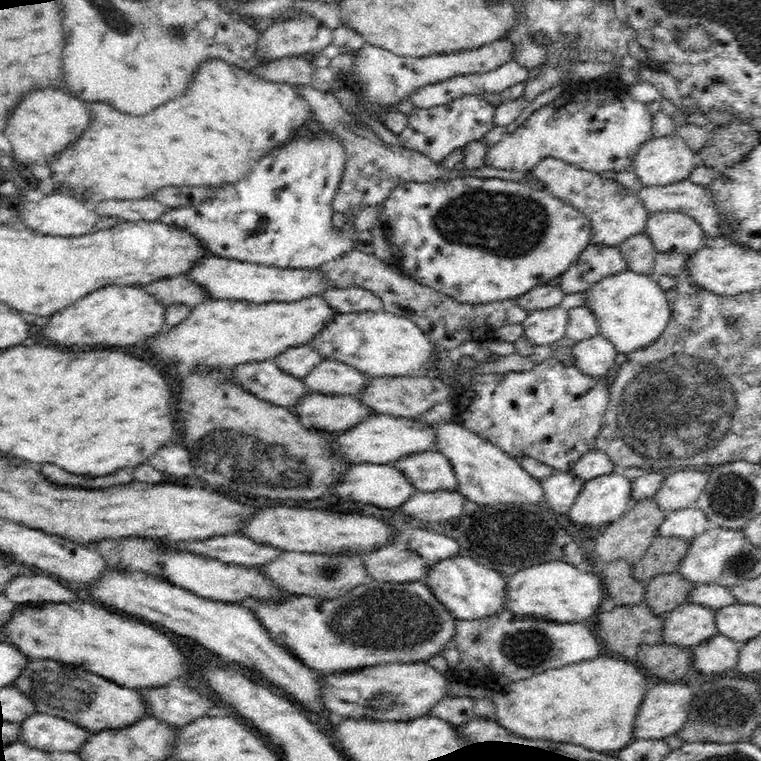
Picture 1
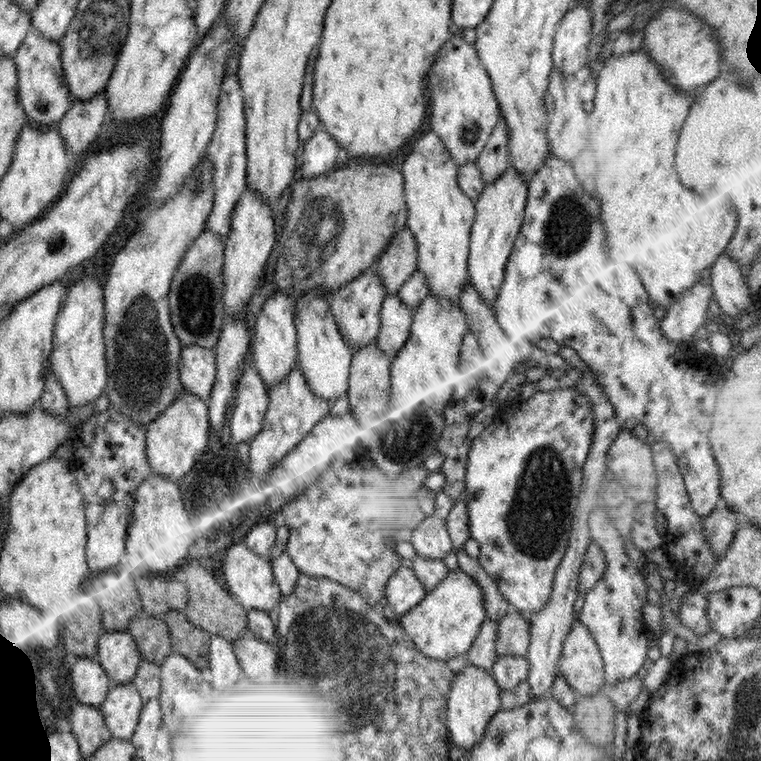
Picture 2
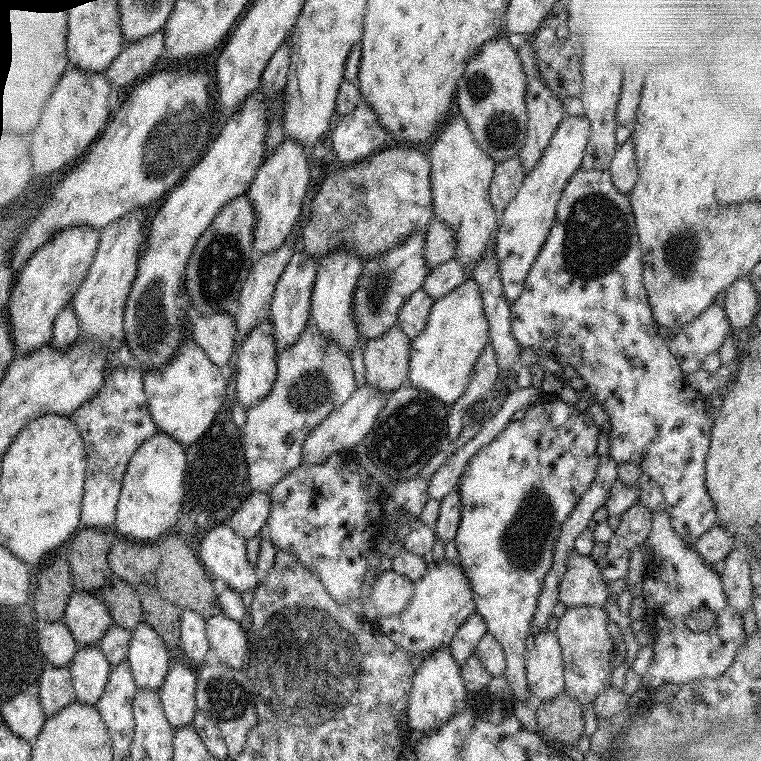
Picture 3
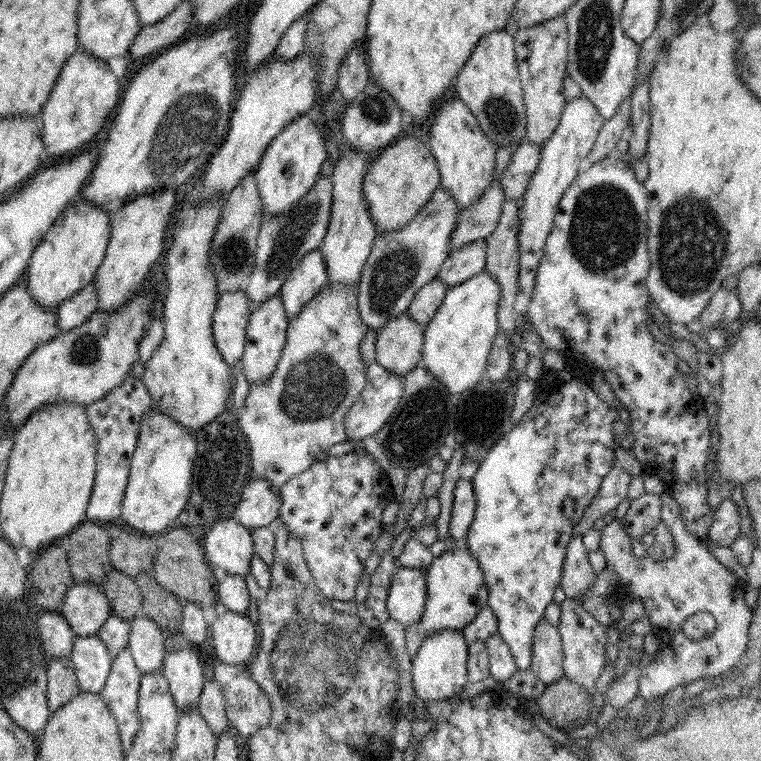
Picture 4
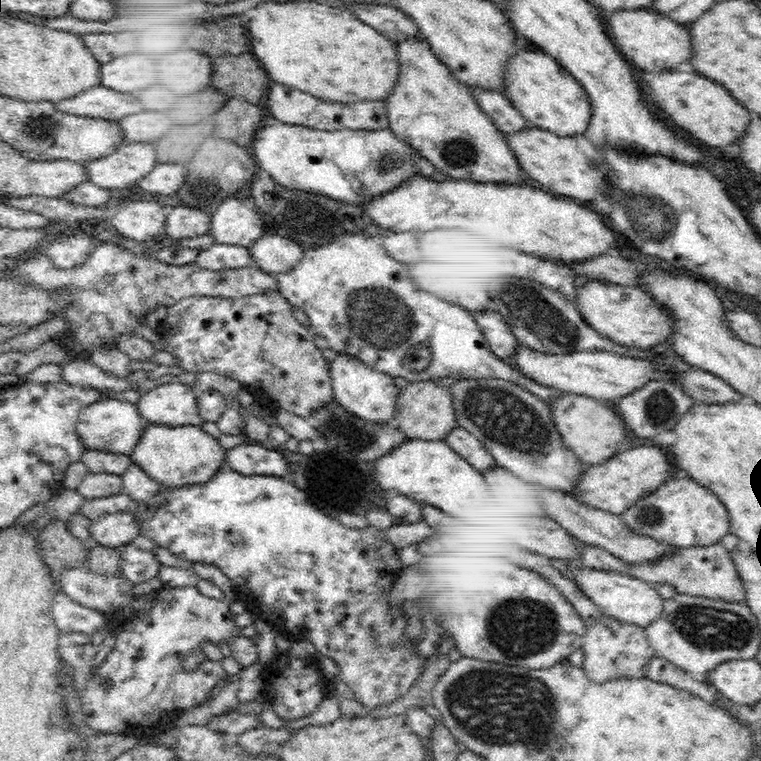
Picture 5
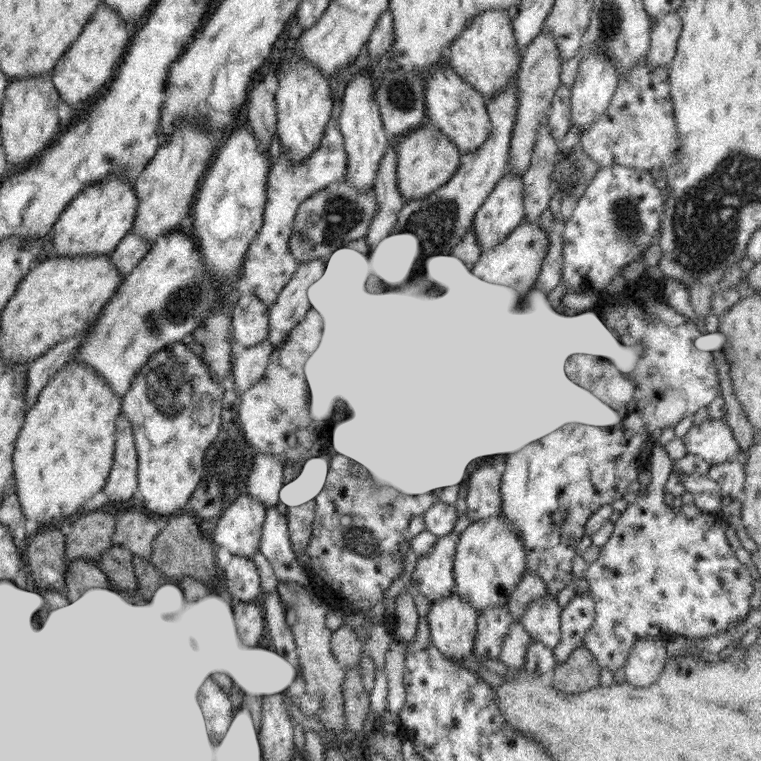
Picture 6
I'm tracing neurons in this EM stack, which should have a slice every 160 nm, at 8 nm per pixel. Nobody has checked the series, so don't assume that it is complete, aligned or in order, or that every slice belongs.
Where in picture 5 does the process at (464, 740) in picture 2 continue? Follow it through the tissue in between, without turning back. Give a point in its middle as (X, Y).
(112, 426)

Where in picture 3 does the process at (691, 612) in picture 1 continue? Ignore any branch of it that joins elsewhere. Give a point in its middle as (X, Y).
(87, 619)

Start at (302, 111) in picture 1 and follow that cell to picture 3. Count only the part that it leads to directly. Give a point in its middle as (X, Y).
(691, 249)

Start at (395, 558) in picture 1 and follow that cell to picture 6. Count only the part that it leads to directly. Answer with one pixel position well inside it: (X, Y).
(250, 315)

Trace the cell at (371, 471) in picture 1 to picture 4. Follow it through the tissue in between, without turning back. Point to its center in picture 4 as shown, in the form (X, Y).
(308, 278)

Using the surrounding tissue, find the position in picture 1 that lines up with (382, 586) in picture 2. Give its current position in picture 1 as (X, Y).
(588, 367)

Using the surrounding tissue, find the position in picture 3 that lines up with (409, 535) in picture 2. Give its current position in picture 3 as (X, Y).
(388, 539)

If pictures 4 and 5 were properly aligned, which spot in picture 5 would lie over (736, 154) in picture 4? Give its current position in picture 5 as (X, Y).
(580, 752)

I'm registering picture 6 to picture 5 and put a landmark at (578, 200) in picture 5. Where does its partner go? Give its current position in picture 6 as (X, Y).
(186, 197)

